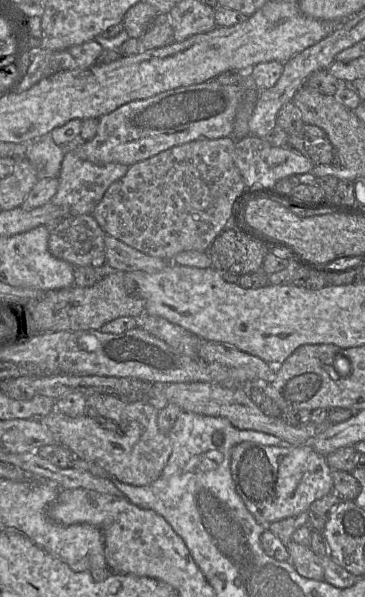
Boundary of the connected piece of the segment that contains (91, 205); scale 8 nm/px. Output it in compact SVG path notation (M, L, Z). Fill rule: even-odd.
M66 148L58 178L58 189L50 202L66 209L67 216L92 214L109 186L121 179L128 171L128 168L129 166L119 163L97 165L80 159L72 150Z

